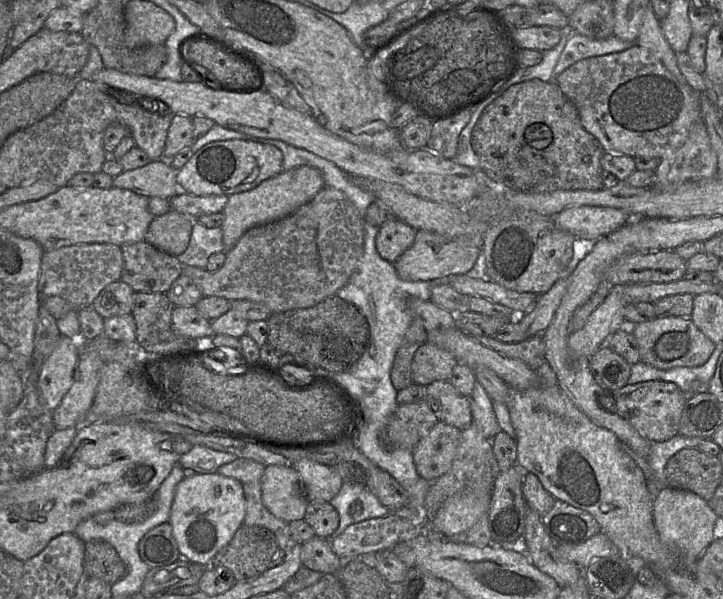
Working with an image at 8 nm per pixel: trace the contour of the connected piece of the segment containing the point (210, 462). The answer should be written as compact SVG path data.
M194 445L190 451L180 455L178 463L196 473L215 473L224 464L236 460L235 454Z

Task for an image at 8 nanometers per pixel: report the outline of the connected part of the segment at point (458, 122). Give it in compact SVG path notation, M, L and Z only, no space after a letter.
M466 109L449 119L433 123L426 149L447 159L454 159L459 135L471 116L472 109Z

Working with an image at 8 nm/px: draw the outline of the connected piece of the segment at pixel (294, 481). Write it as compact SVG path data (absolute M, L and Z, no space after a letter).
M268 465L261 478L262 502L277 518L289 523L302 520L308 501L298 473L291 465Z

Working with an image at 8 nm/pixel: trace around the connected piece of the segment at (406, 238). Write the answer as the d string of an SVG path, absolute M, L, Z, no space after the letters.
M398 219L388 221L379 227L376 250L384 260L394 263L412 246L416 233L417 230Z

